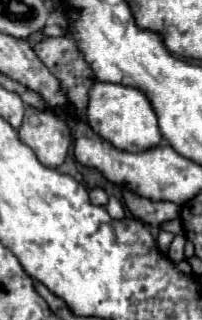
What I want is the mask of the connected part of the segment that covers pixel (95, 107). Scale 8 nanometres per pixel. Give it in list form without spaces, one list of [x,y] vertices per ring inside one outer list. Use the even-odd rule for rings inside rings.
[[[111,82],[93,84],[87,102],[87,122],[95,134],[99,134],[103,140],[111,142],[119,150],[139,152],[139,150],[149,150],[151,146],[157,146],[161,142],[157,116],[147,96],[141,90],[123,84],[111,84]]]

